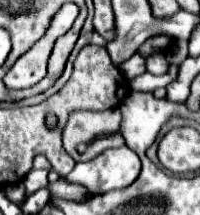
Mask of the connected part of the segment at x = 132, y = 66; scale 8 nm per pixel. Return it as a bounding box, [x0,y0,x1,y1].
[120,53,146,79]

